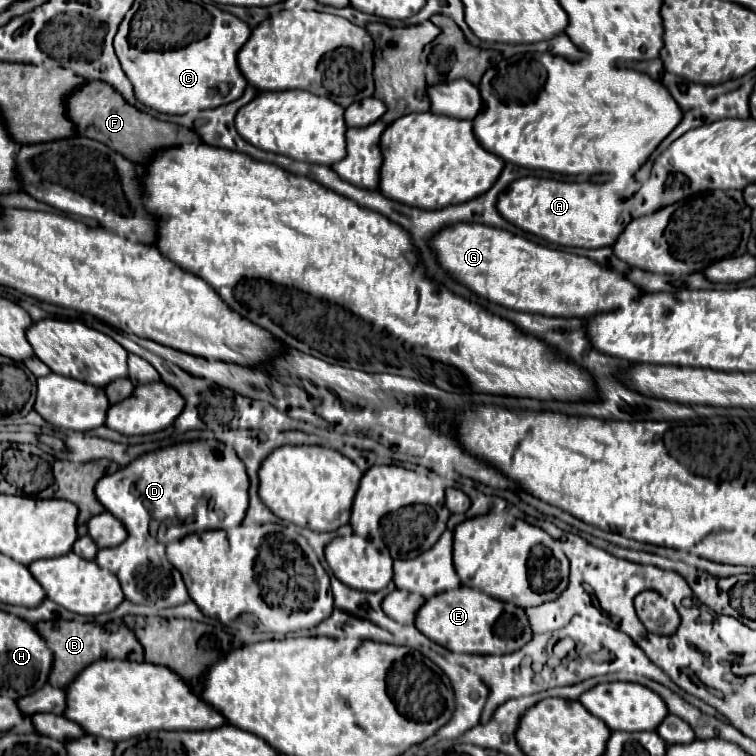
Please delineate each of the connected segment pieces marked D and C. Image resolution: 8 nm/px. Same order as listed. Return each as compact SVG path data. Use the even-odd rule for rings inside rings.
M193 440L139 456L129 466L119 468L115 474L101 478L95 486L95 496L117 520L123 522L129 536L149 536L151 524L155 522L157 524L157 530L153 532L155 540L169 544L173 540L181 540L187 534L213 530L213 528L231 530L239 526L249 506L247 490L249 490L249 478L245 466L231 448L227 448L217 440Z
M215 4L205 6L213 16L209 34L173 50L141 50L129 42L131 20L137 10L131 10L131 18L127 14L119 24L115 34L115 52L123 72L135 88L135 96L145 106L165 114L187 114L191 110L207 110L229 104L243 94L247 80L237 66L237 52L243 42L247 42L251 28L237 16L219 10Z

